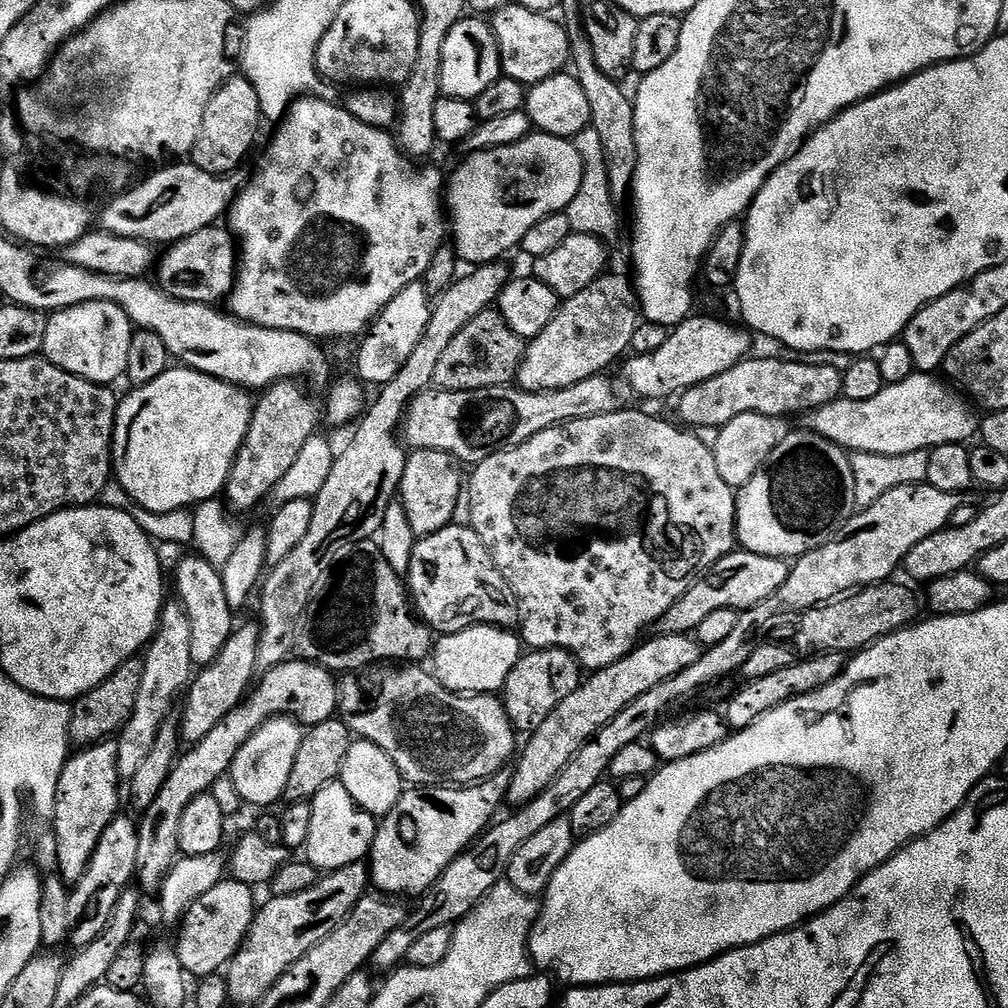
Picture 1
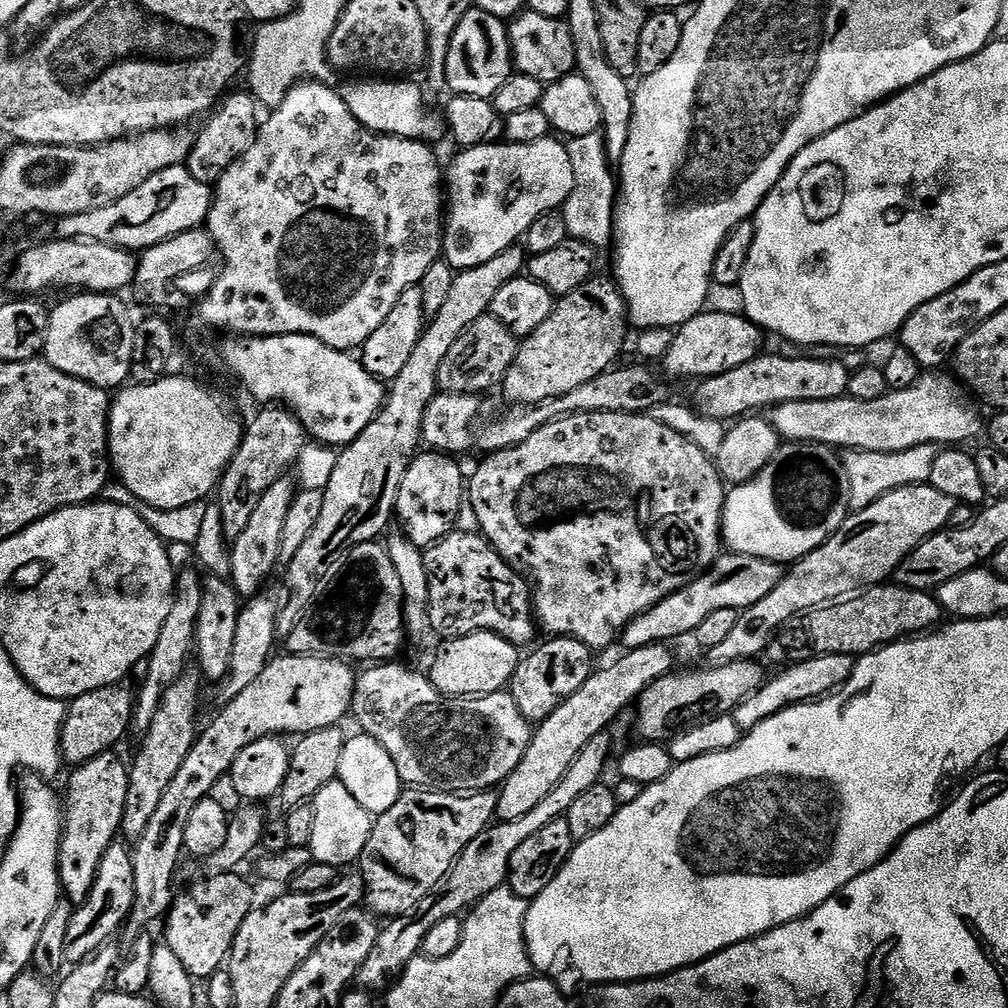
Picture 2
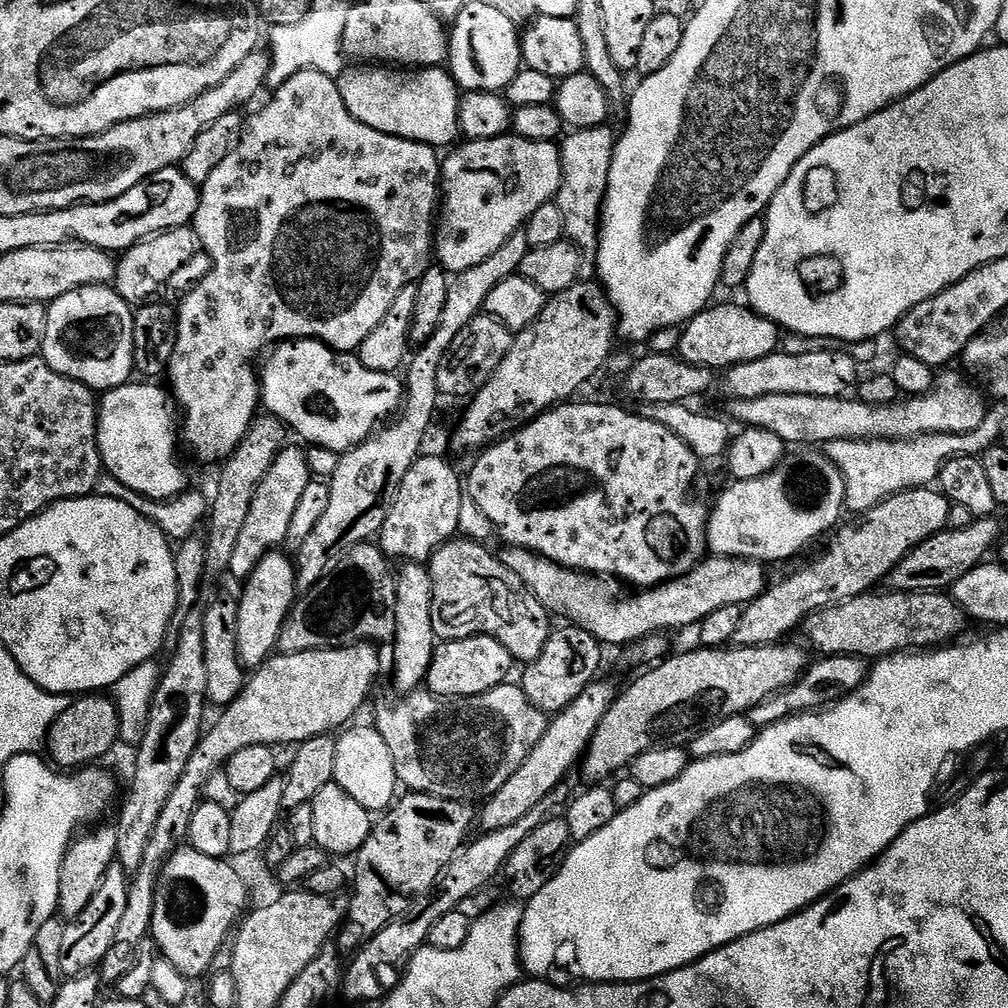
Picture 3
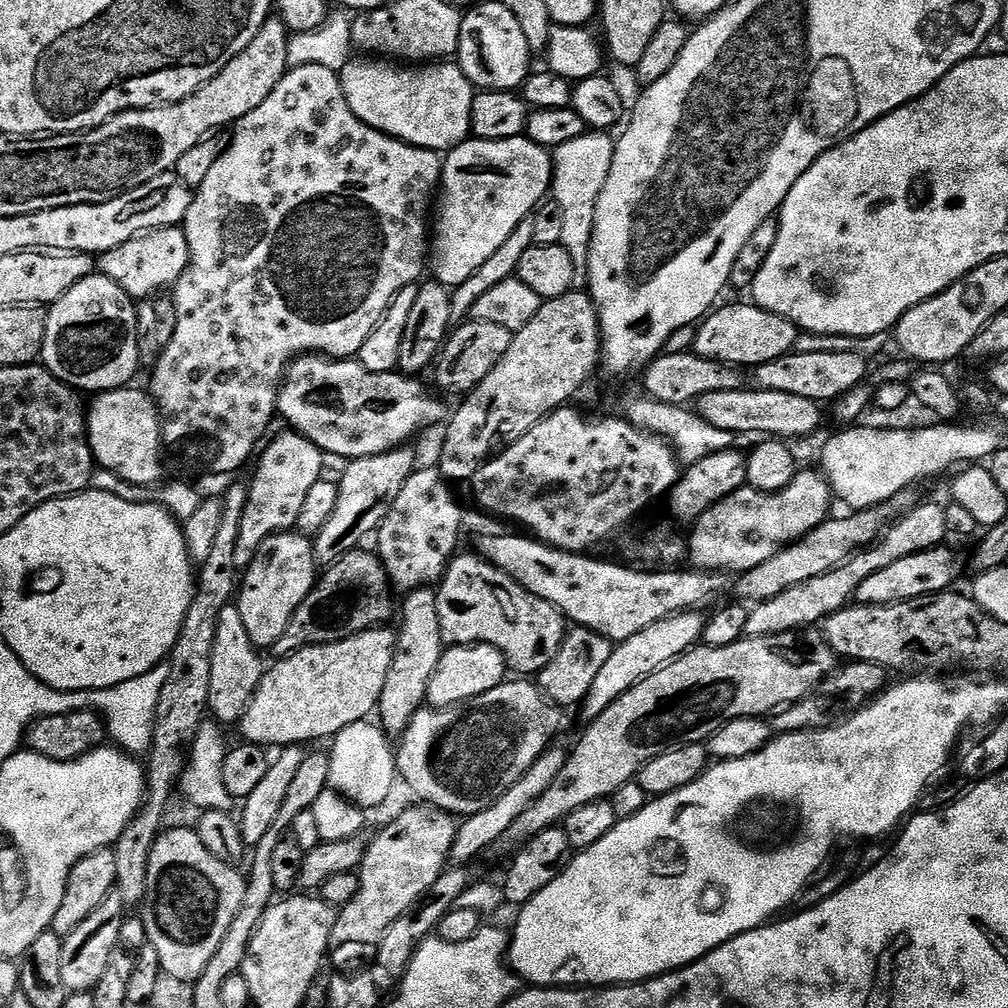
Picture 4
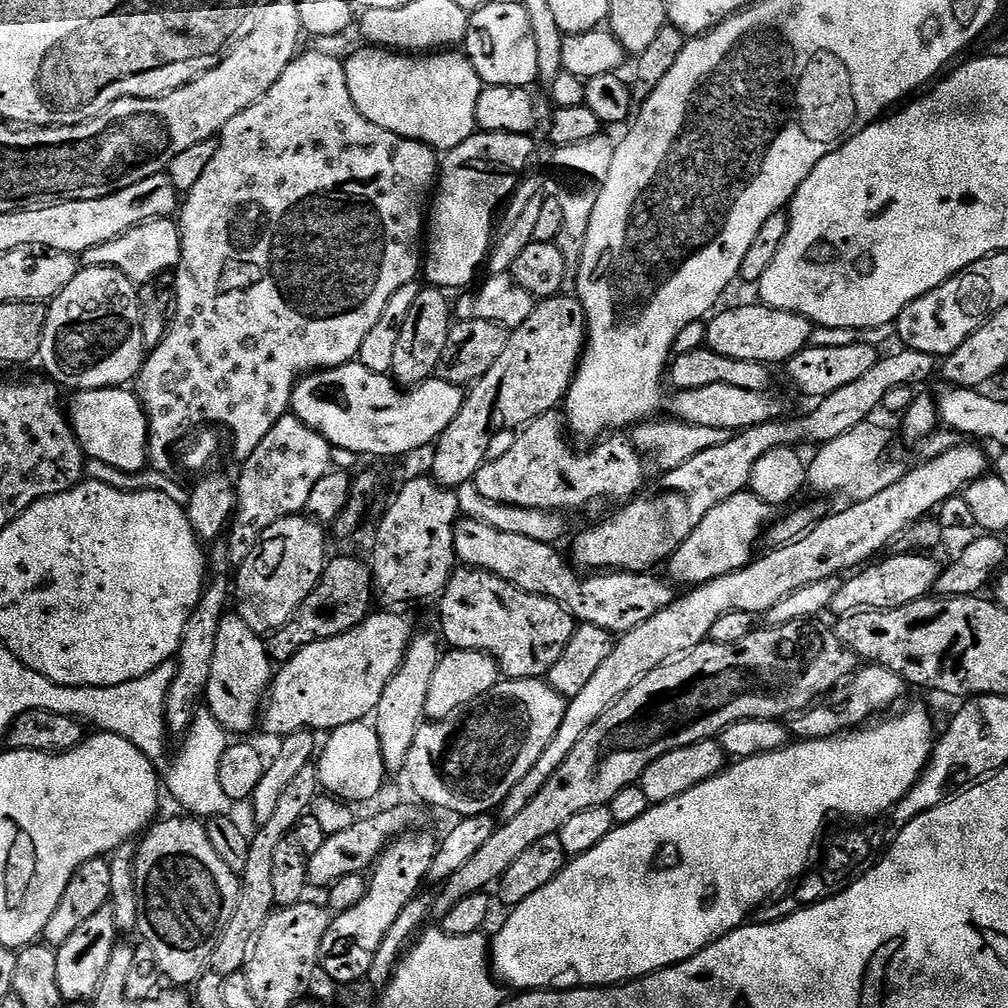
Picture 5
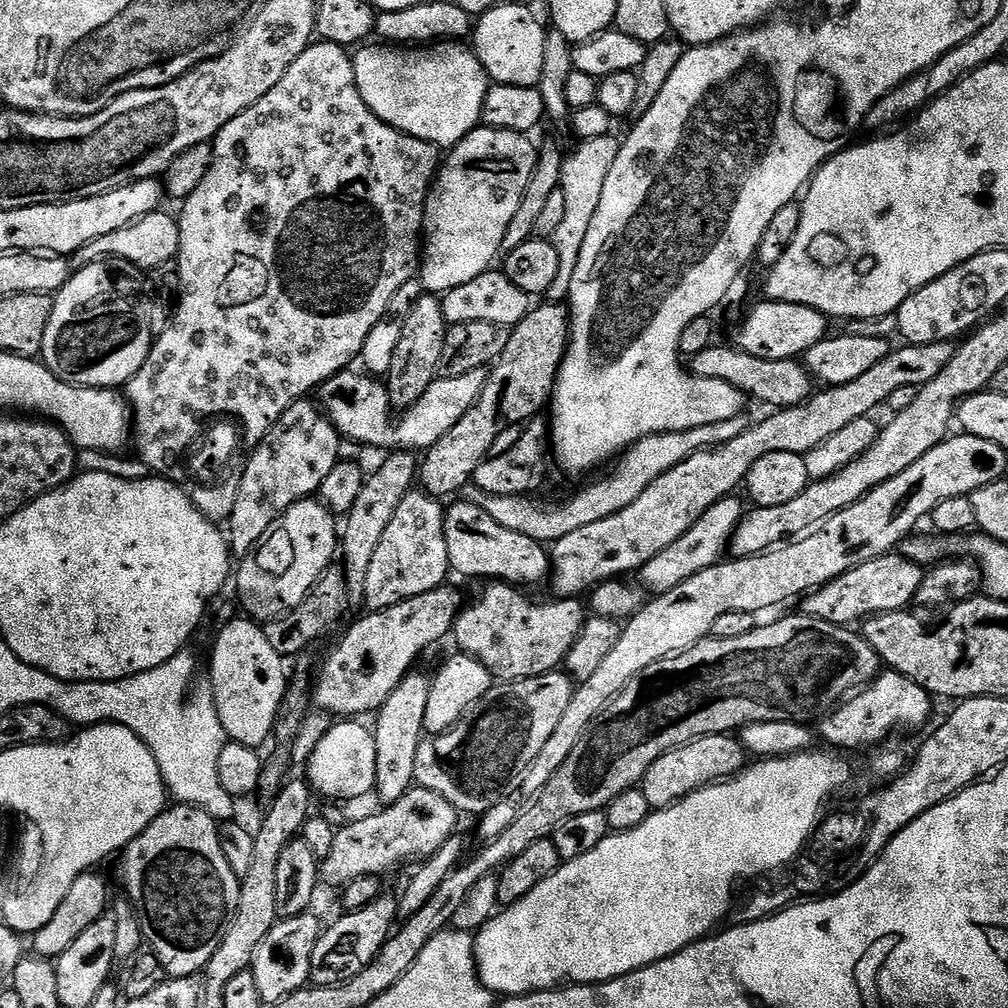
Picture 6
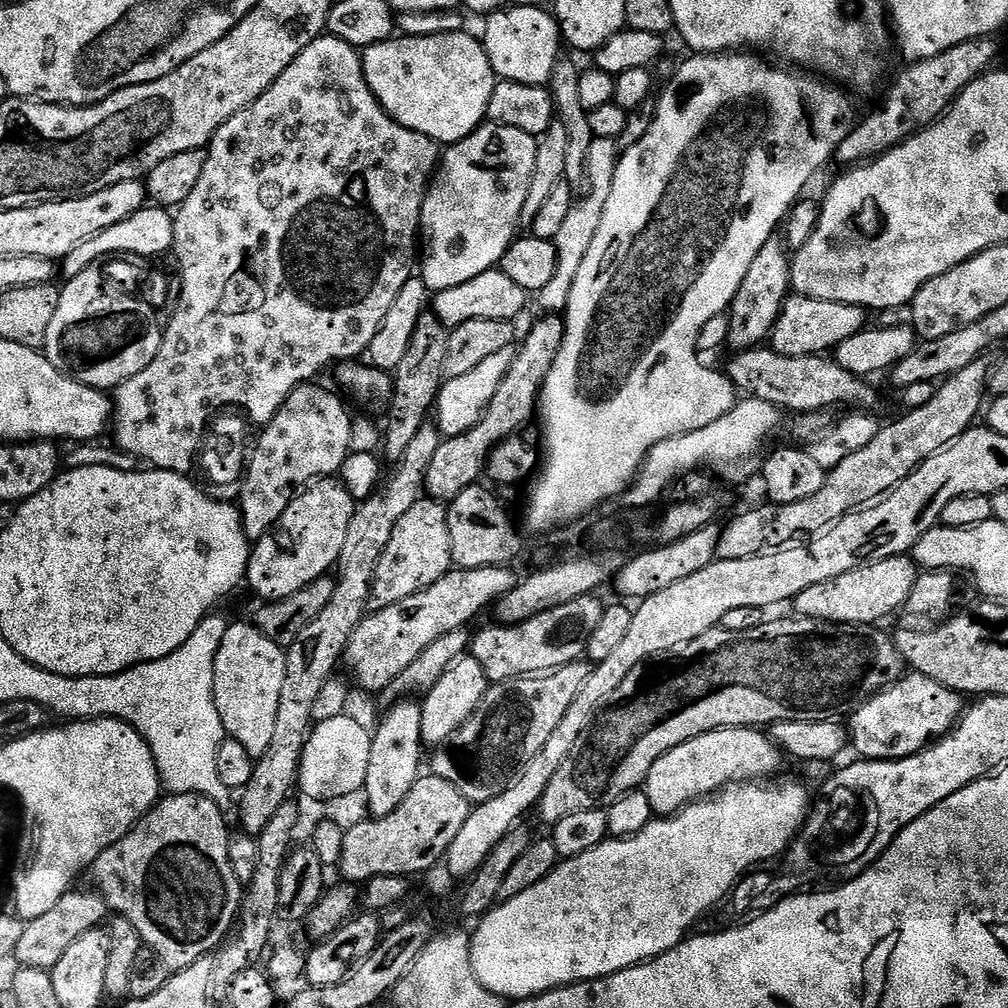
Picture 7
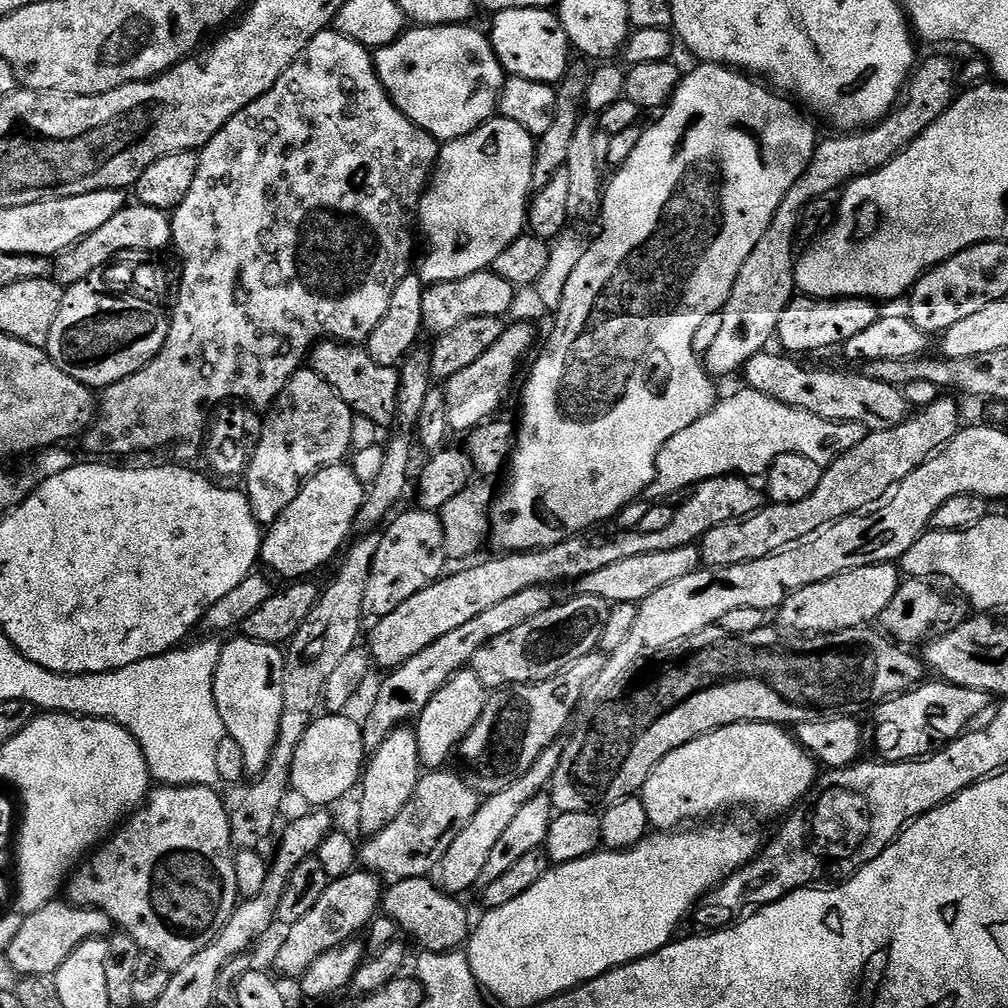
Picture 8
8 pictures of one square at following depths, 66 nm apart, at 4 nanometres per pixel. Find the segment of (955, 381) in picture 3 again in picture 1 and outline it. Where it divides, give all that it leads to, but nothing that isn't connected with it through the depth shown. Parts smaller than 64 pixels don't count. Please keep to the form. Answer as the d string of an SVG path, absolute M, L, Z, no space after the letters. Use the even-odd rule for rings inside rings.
M916 372L902 382L885 386L875 398L869 398L867 402L854 402L843 398L835 400L818 410L807 413L802 420L803 427L813 432L815 436L834 442L849 453L914 454L928 452L943 444L964 444L971 436L977 435L977 417L972 417L973 409L959 391L953 390L947 383L939 384L936 378L935 375L926 372Z

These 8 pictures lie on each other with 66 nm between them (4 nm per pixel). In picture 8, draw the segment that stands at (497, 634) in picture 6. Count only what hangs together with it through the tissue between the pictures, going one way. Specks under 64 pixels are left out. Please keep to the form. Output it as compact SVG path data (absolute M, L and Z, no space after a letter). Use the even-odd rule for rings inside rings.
M573 595L573 600L568 600L565 604L553 603L538 618L530 618L523 626L518 626L518 630L510 630L510 634L502 634L486 646L482 646L474 654L470 668L475 672L484 687L489 690L499 690L514 684L537 684L543 680L548 680L552 676L557 676L560 672L565 672L571 664L578 662L578 658L586 658L586 654L597 651L600 647L600 639L606 630L608 621L609 603L607 600L597 596Z

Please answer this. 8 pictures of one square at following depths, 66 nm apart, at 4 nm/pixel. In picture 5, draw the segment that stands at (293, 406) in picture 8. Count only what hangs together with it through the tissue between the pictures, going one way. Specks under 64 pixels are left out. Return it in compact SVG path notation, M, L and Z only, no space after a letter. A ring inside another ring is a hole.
M289 414L274 422L270 434L258 442L258 450L239 465L240 481L238 478L234 484L235 511L226 528L229 565L240 565L274 522L301 515L307 509L314 485L333 467L332 450L326 437L306 426L297 416Z

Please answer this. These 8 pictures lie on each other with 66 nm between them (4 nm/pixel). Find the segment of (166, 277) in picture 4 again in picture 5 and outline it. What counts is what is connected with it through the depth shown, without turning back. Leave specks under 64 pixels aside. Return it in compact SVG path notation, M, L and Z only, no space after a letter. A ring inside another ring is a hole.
M175 219L148 220L144 224L126 230L118 238L105 244L94 246L82 254L85 268L106 268L124 275L125 281L143 286L155 281L163 272L171 273L180 263L182 242L180 241L180 225Z

